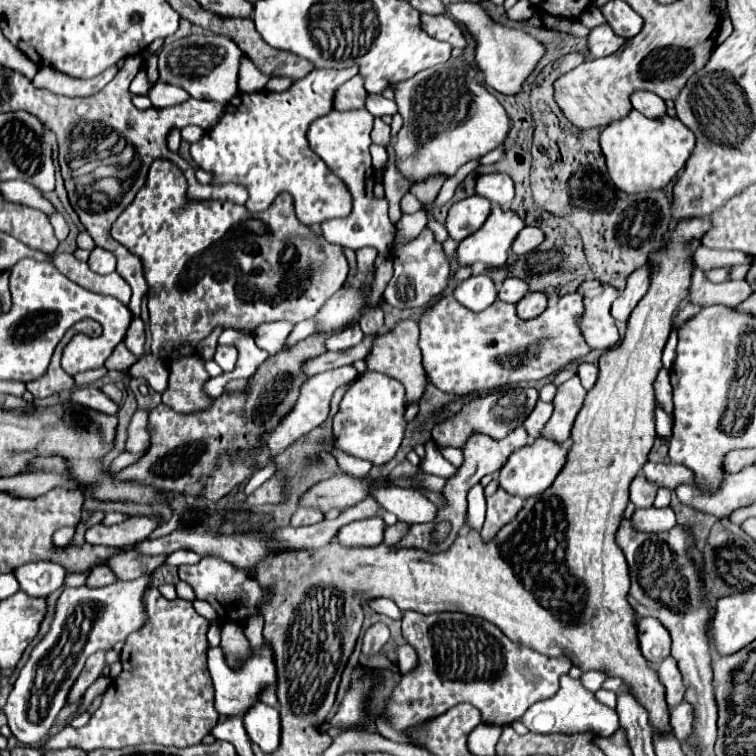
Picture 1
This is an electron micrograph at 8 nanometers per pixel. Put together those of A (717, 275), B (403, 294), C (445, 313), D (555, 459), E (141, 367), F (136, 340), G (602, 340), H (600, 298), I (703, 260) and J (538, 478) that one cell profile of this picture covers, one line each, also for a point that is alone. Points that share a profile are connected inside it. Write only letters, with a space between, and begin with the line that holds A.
A
B
C
D J
E
F
G H
I

